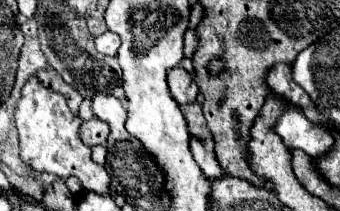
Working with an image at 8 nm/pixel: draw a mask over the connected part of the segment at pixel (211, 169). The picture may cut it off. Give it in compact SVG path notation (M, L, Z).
M192 137L192 141L190 141L190 149L192 149L192 153L194 153L194 159L196 159L196 163L200 165L200 169L212 179L212 177L226 177L226 171L220 167L220 163L218 163L218 159L216 159L216 155L214 155L214 141L212 139L208 139L206 141L206 145L204 143L200 143L198 139L194 139Z

